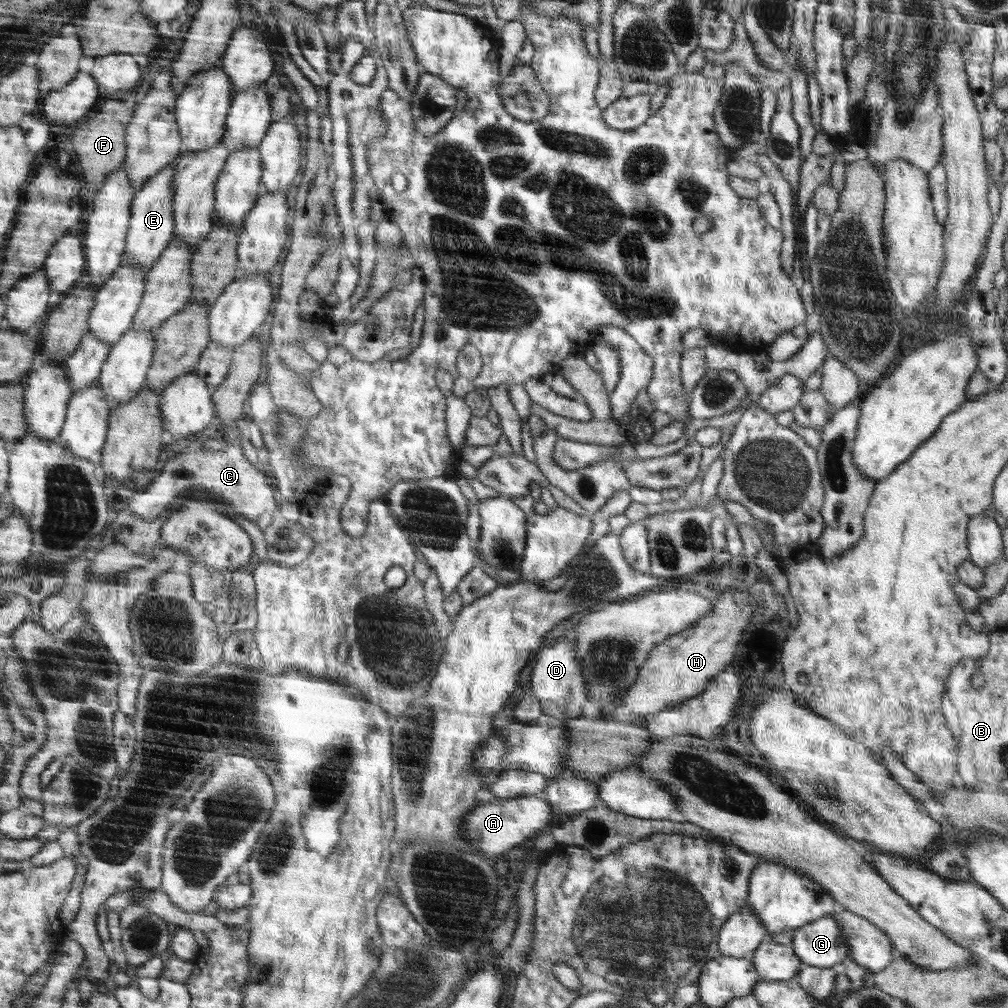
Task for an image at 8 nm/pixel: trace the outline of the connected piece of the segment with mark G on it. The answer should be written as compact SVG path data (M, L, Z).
M831 913L795 929L791 945L804 965L832 968L848 958L848 942Z

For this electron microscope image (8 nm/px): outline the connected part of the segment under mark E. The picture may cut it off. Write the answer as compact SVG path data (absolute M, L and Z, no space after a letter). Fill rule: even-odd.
M181 150L181 154L173 160L171 166L167 166L159 174L153 176L142 188L142 191L137 193L133 202L131 231L128 233L127 250L123 261L125 266L133 264L133 266L149 272L174 237L174 198L176 189L174 189L172 181L175 178L175 162L182 154L186 153L186 150Z

